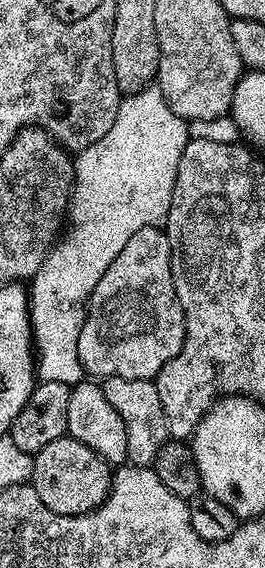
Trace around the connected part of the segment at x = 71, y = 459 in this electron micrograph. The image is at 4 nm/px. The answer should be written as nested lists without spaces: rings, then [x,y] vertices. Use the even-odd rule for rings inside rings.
[[[68,434],[56,438],[56,442],[48,442],[44,450],[33,453],[33,458],[30,483],[36,494],[40,494],[40,502],[44,502],[52,514],[79,516],[98,507],[110,493],[111,465],[84,446],[84,442],[74,440]]]

